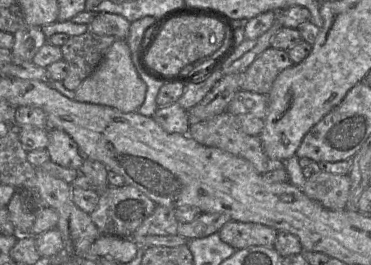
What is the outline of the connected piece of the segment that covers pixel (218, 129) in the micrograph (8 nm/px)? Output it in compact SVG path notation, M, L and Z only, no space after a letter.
M227 110L208 120L191 124L188 135L204 146L219 148L248 160L260 174L285 166L284 161L269 158L263 150L260 136L244 133Z

